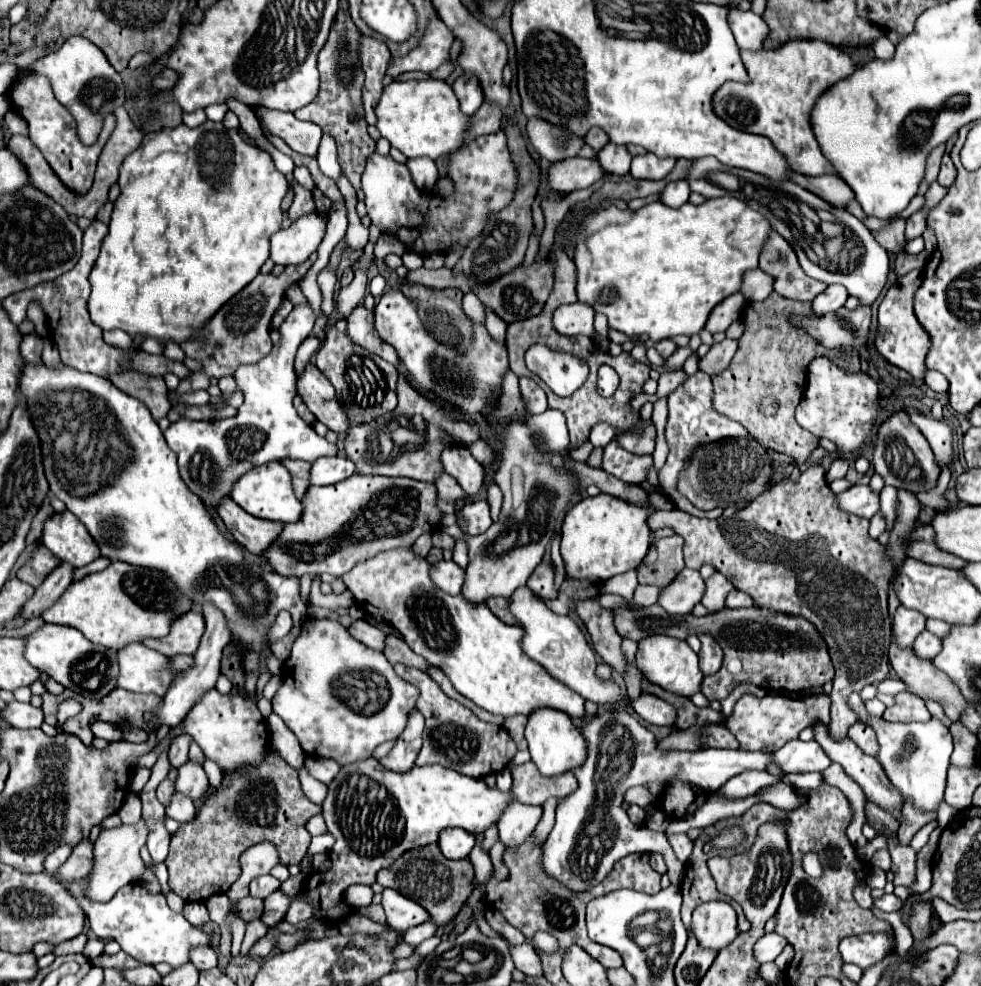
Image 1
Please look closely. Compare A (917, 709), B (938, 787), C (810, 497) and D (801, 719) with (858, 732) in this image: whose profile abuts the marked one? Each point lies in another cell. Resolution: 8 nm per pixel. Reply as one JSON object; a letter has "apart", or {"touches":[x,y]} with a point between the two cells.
{"A":"apart","B":{"touches":[873,732]},"C":{"touches":[850,726]},"D":"apart"}

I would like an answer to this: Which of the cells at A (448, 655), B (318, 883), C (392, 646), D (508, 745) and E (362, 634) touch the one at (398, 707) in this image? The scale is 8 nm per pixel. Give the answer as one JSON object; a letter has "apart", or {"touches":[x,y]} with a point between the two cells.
{"A":"apart","B":{"touches":[355,761]},"C":{"touches":[386,658]},"D":{"touches":[407,682]},"E":{"touches":[362,642]}}

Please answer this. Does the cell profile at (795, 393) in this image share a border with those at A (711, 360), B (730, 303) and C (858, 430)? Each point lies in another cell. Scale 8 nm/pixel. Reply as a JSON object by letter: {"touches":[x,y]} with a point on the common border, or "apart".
{"A":{"touches":[730,362]},"B":{"touches":[741,311]},"C":{"touches":[803,393]}}

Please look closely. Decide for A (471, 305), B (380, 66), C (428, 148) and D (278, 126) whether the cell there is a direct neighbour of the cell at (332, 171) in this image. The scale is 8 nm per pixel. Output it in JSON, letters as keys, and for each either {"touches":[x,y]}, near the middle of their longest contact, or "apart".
{"A":"apart","B":"apart","C":"apart","D":{"touches":[318,145]}}

